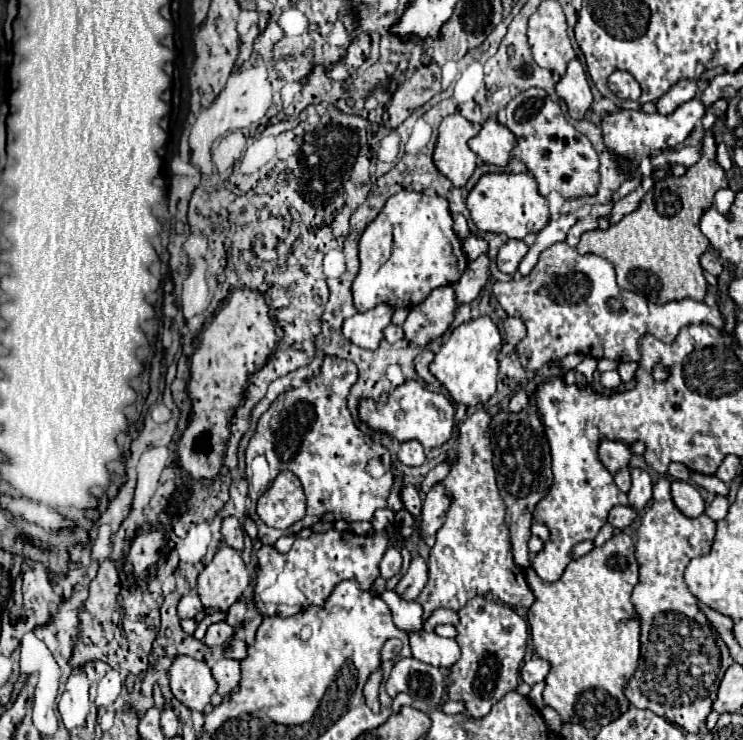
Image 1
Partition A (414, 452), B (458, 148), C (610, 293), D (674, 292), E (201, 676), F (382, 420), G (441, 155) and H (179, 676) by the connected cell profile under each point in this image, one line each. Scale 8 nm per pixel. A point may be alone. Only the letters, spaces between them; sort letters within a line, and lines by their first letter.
A
B G
C
D
E H
F

